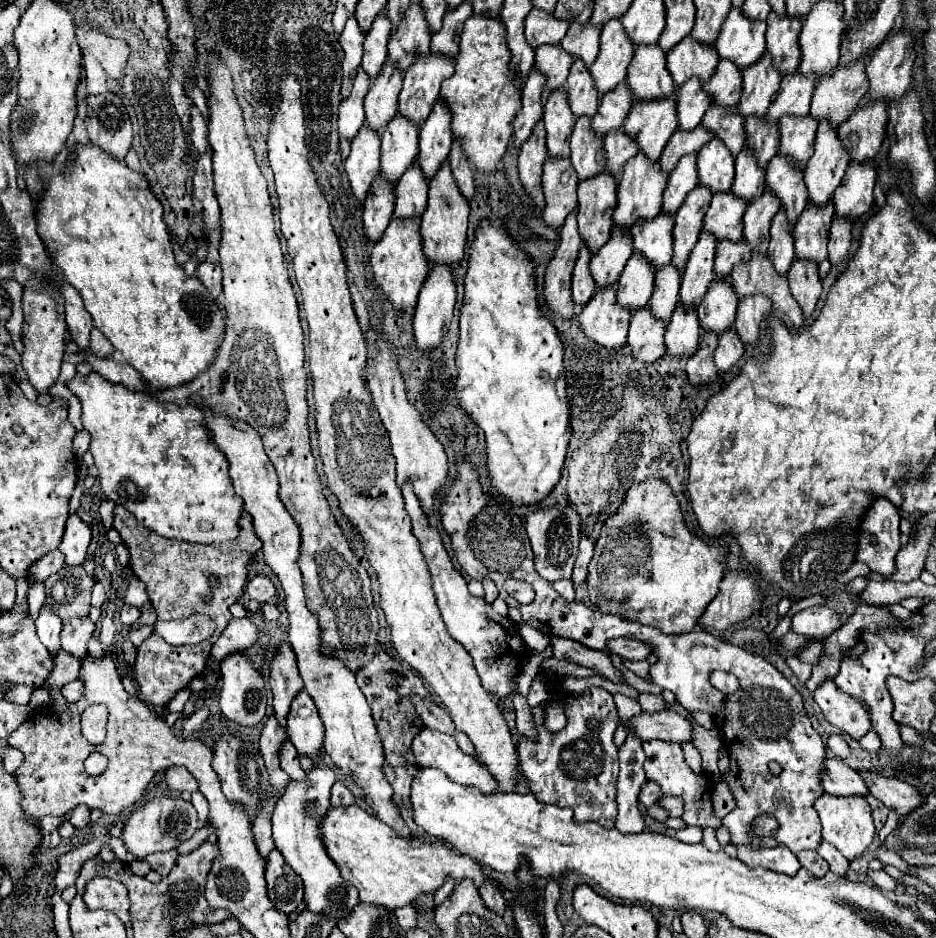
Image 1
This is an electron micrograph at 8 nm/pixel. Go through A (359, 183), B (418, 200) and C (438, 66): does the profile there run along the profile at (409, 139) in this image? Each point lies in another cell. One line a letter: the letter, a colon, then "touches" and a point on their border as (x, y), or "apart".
A: touches (380, 153)
B: touches (405, 170)
C: touches (408, 118)

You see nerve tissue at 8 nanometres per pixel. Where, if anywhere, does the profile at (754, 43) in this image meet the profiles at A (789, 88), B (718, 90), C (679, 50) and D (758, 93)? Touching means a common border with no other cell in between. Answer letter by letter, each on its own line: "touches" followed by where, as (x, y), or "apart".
A: apart
B: touches (731, 60)
C: touches (716, 51)
D: touches (754, 63)

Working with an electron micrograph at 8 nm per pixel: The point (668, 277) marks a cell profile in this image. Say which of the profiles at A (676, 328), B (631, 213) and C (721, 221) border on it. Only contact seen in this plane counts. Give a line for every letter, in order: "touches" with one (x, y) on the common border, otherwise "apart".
A: touches (672, 313)
B: apart
C: apart

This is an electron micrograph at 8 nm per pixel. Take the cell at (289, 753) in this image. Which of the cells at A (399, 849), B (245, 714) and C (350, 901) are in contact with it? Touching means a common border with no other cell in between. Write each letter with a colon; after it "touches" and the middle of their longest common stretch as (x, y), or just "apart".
A: apart
B: apart
C: touches (300, 780)

